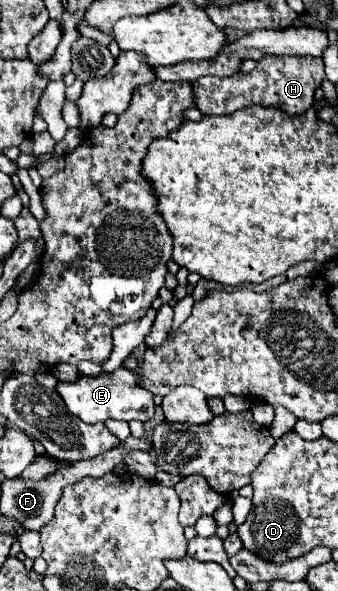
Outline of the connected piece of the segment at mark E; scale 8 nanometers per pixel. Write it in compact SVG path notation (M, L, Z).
M120 367L110 375L90 375L90 377L80 377L74 383L68 381L58 381L56 385L58 395L62 397L62 401L66 403L66 407L70 409L72 415L80 417L84 423L100 423L106 419L118 419L118 421L148 421L154 415L154 401L152 401L152 393L148 393L146 389L142 389L136 383L136 373Z

